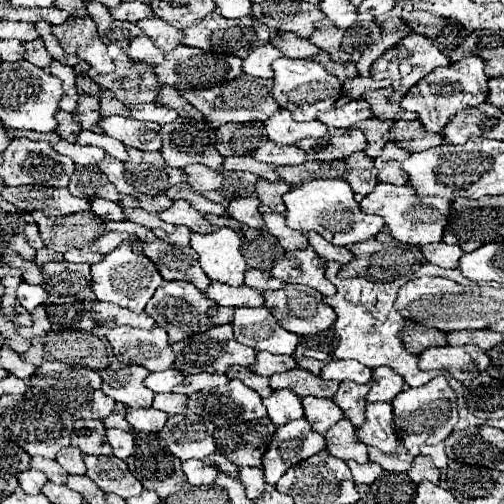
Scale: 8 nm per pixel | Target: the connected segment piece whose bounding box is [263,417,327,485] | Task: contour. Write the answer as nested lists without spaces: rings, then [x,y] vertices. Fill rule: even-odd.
[[[305,417],[281,425],[263,455],[265,481],[275,485],[289,467],[323,449],[327,449],[327,441],[321,433],[311,431],[311,423],[307,423]]]

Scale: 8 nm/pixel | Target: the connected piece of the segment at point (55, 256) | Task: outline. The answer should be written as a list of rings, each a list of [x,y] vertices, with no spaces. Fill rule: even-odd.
[[[49,247],[39,249],[39,251],[37,251],[37,257],[35,257],[35,263],[39,263],[39,267],[41,267],[41,265],[45,265],[45,263],[49,263],[49,261],[63,261],[63,255],[61,255],[61,253],[55,253],[55,251],[49,249]]]

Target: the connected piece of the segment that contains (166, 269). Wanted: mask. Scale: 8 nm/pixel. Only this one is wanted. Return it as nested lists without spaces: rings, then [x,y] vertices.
[[[153,241],[143,245],[143,253],[159,267],[159,273],[167,281],[189,281],[201,291],[211,285],[211,279],[199,267],[199,257],[191,247],[183,249],[165,241]]]

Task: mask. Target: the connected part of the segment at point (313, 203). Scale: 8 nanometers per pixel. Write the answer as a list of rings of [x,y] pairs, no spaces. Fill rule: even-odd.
[[[319,179],[319,181],[307,181],[303,185],[297,185],[293,191],[283,195],[283,201],[287,205],[287,225],[297,231],[319,231],[327,241],[335,245],[349,247],[359,241],[367,241],[369,237],[375,237],[379,231],[383,231],[385,223],[379,219],[379,215],[367,215],[359,211],[359,203],[355,201],[355,193],[351,191],[351,185],[345,179]]]

